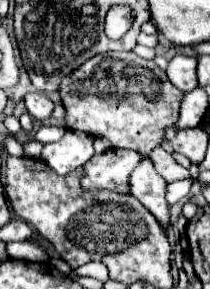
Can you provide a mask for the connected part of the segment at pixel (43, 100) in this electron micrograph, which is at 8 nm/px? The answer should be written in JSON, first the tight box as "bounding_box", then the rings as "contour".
{"bounding_box":[24,93,54,121],"contour":[[[28,93],[28,95],[24,97],[24,103],[26,103],[28,113],[30,113],[32,117],[40,119],[40,121],[44,121],[46,117],[50,117],[50,113],[52,113],[52,109],[54,109],[54,103],[52,103],[46,95],[42,95],[42,93]]]}

